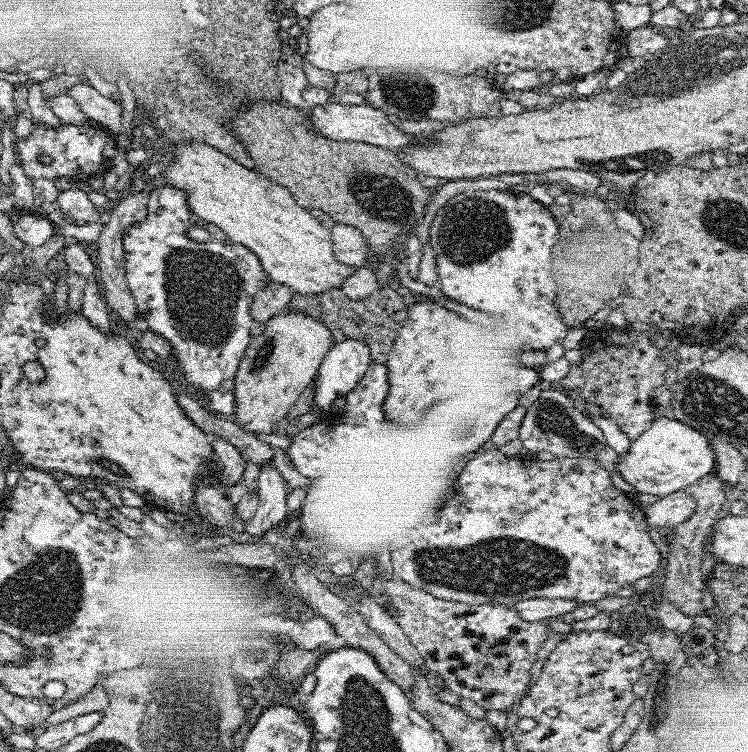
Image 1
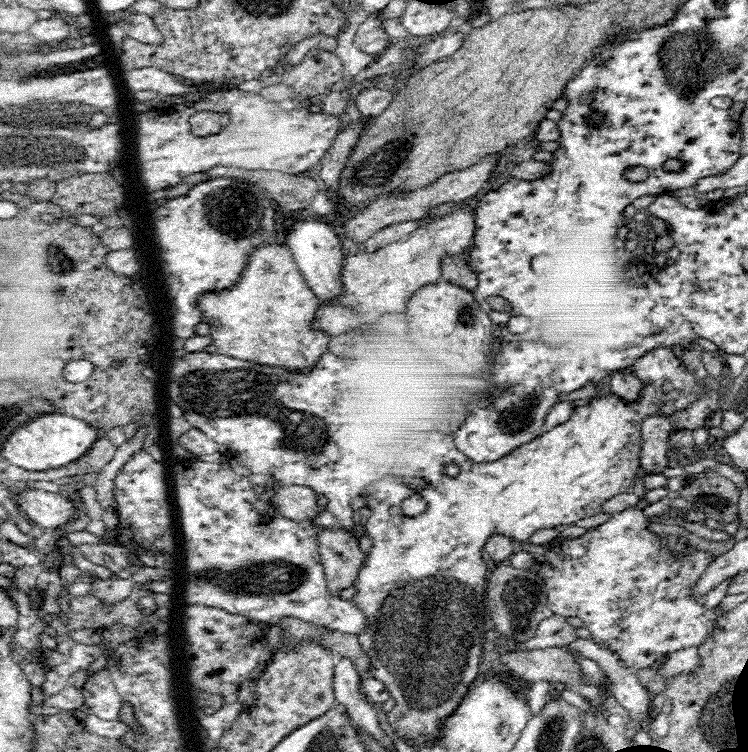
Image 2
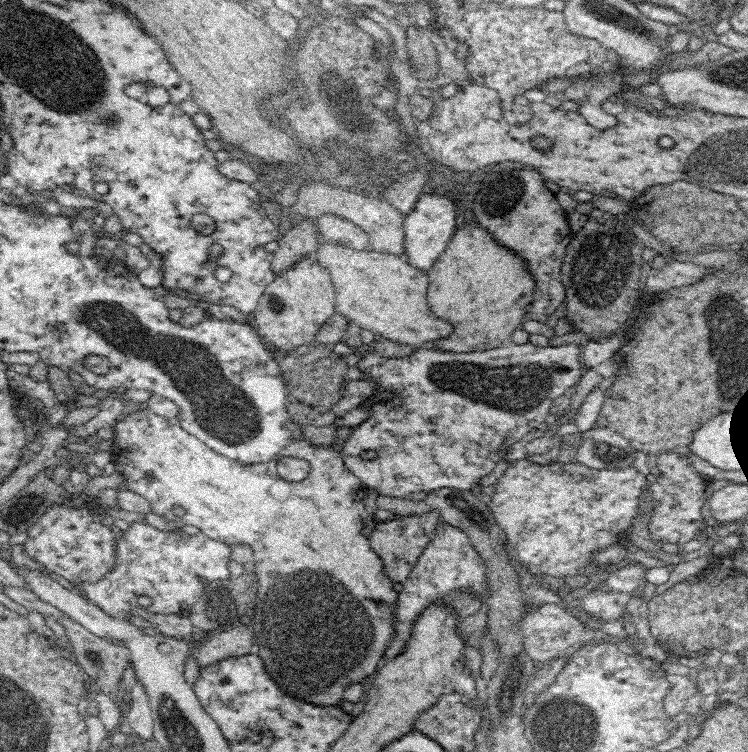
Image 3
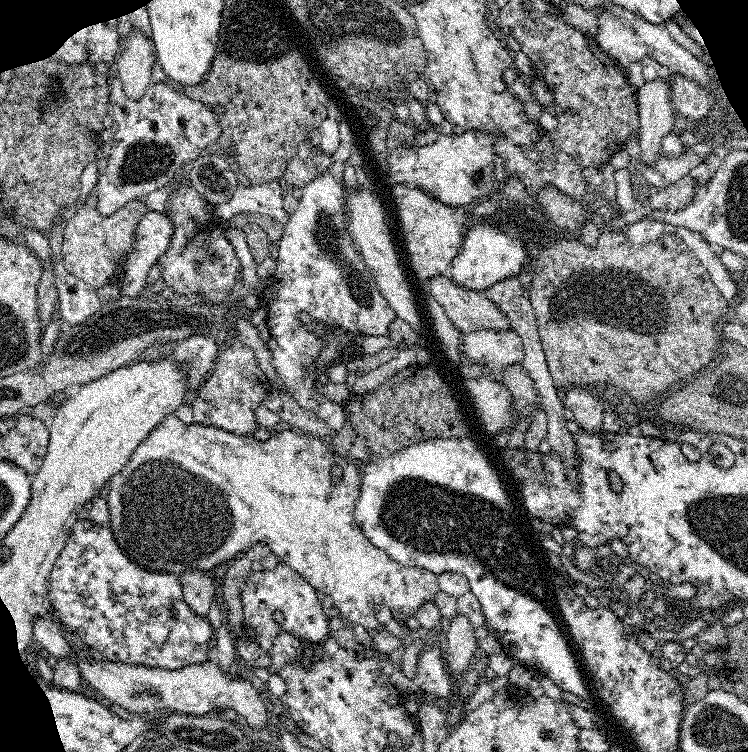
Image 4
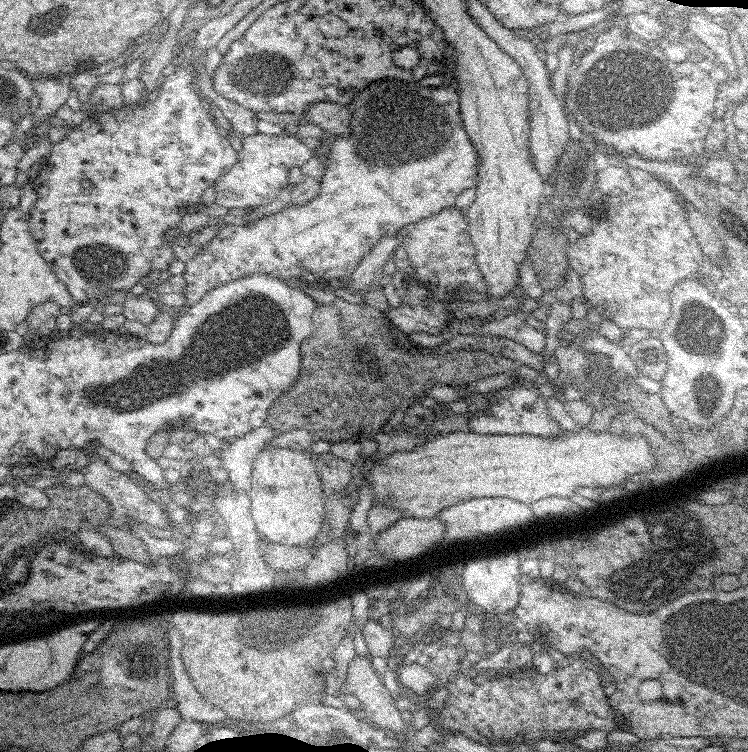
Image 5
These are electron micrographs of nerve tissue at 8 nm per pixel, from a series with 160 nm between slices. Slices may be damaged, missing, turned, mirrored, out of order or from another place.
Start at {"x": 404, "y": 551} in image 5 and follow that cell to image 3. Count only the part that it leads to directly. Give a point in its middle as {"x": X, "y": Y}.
{"x": 385, "y": 228}

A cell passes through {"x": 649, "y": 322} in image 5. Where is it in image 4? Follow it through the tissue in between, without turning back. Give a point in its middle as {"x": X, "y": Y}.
{"x": 96, "y": 248}

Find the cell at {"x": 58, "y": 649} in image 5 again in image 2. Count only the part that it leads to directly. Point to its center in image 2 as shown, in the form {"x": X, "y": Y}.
{"x": 725, "y": 41}

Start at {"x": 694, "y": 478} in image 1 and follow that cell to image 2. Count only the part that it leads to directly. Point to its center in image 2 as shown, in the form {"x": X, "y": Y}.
{"x": 47, "y": 441}

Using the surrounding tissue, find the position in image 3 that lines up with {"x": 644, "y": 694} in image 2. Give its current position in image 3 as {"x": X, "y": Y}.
{"x": 97, "y": 693}

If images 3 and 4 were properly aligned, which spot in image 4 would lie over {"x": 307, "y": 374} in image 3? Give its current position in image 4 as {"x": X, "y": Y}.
{"x": 427, "y": 423}

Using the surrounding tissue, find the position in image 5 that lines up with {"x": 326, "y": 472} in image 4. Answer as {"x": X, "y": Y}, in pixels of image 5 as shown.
{"x": 330, "y": 276}

